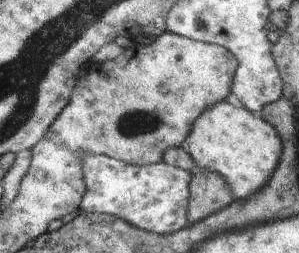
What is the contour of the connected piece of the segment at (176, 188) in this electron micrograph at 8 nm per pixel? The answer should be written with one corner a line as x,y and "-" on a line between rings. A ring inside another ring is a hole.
83,154
82,159
83,183
86,184
86,191
79,205
79,212
86,215
99,213
119,217
141,230
156,231
160,235
174,233
188,225
186,215
190,197
191,172
168,165
162,160
158,163
133,166
102,154

